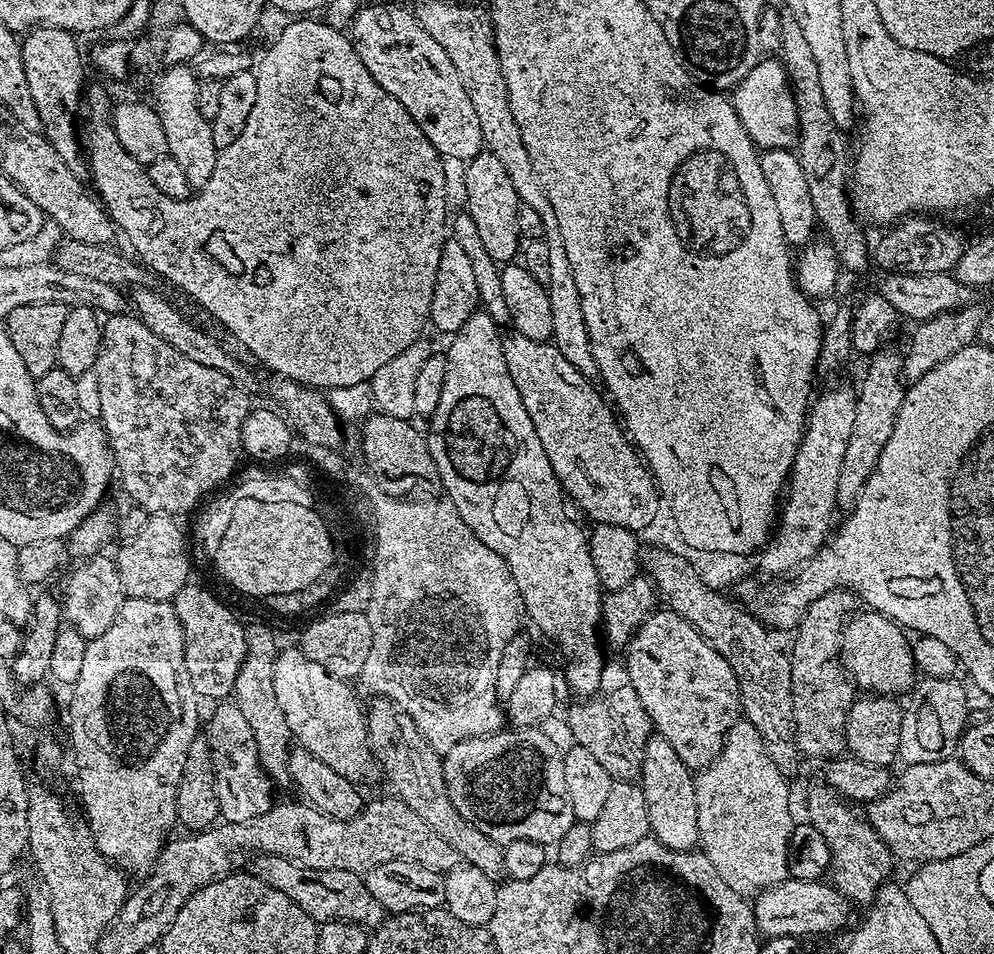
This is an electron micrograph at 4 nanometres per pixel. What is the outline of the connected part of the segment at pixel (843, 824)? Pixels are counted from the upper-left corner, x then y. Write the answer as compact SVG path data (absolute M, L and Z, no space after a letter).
M819 782L808 792L807 823L822 830L822 838L830 846L830 883L853 904L871 905L876 891L889 879L894 865L892 851L882 842L867 815L855 812L853 805L831 784Z

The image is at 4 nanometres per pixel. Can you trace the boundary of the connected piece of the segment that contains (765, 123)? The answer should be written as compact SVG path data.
M761 59L756 68L750 70L748 77L736 85L730 99L752 140L761 149L789 147L788 139L791 138L792 131L795 133L798 128L796 97L790 91L788 74L779 59Z

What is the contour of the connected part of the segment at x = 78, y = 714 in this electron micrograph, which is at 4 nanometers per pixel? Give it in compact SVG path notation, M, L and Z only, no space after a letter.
M128 598L118 610L110 630L106 634L88 641L86 655L82 661L82 670L78 673L75 684L71 685L72 701L68 704L68 736L72 739L72 756L76 759L76 780L80 783L80 800L84 803L82 815L88 822L92 832L92 841L107 860L111 860L117 868L125 873L143 873L156 863L156 856L169 839L172 824L177 823L176 799L178 798L178 778L182 778L182 762L186 758L186 750L190 742L198 735L202 716L196 713L198 697L194 686L190 686L190 674L186 674L186 658L184 657L184 635L178 622L178 614L174 606L167 600L151 600L150 598Z

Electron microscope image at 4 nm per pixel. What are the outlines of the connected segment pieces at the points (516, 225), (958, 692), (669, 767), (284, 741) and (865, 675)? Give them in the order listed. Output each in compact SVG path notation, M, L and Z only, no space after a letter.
M491 150L479 152L473 160L467 161L465 168L468 168L464 172L464 184L468 187L466 212L472 216L475 225L478 226L490 256L499 262L515 261L522 248L522 240L520 244L522 203L509 168L500 155Z
M955 675L929 676L921 679L911 689L907 697L908 704L906 700L903 705L902 742L899 754L899 759L904 760L905 765L947 760L957 751L960 738L970 724L970 705L967 687L964 684L960 685L956 679Z
M658 734L642 745L638 783L646 794L646 810L650 814L650 832L658 842L675 852L690 852L699 845L698 798L693 769L678 758L674 746Z
M251 624L246 628L246 656L238 670L238 676L232 687L232 696L238 710L250 722L254 730L254 742L258 750L260 764L269 777L283 777L288 770L288 753L293 743L292 731L286 726L286 714L278 706L278 697L274 694L274 662L278 651L276 636L268 624Z
M864 610L861 616L853 615L846 625L846 668L861 685L865 684L867 691L872 694L900 694L907 693L913 687L918 676L916 660L913 656L913 645L909 642L909 633L897 624L891 616L875 610Z

